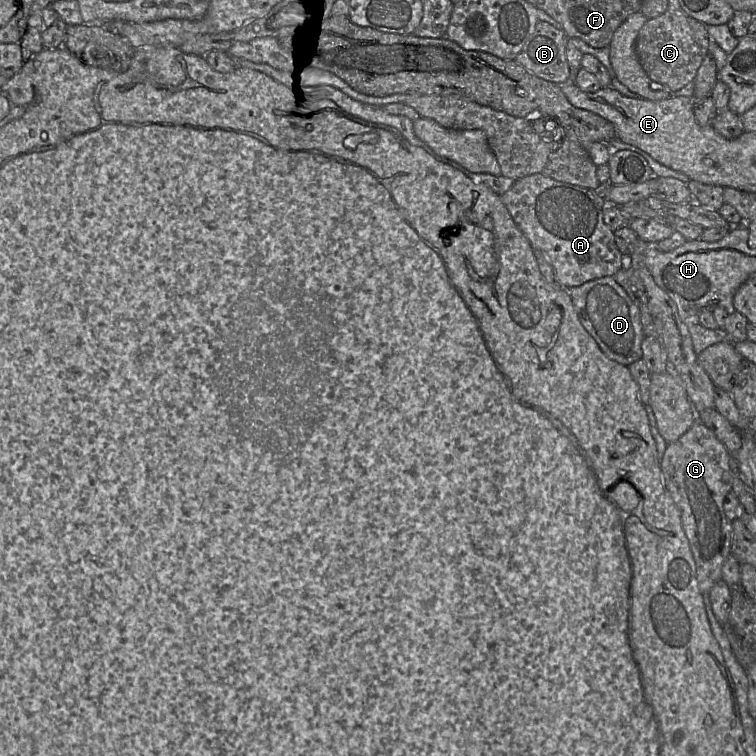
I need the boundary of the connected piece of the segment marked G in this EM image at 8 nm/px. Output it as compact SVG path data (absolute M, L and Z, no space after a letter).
M697 419L677 441L667 443L660 466L665 485L681 513L683 529L696 564L699 588L703 594L709 594L712 587L722 579L723 564L732 554L733 526L725 515L723 502L732 490L735 459L714 432Z

